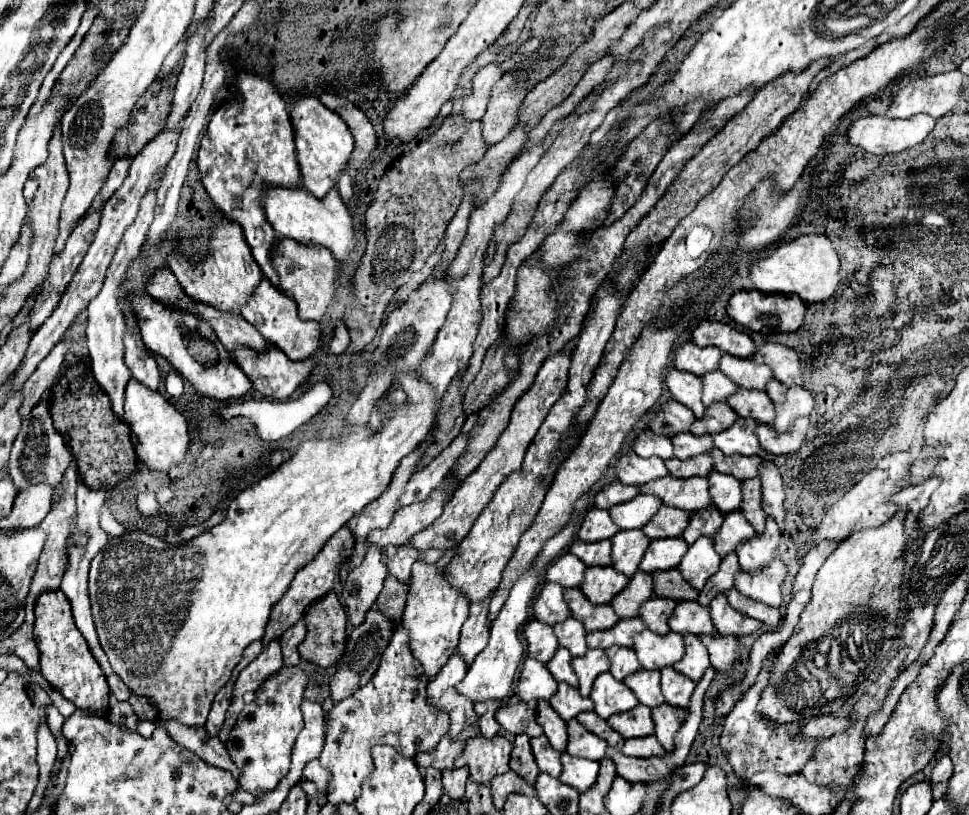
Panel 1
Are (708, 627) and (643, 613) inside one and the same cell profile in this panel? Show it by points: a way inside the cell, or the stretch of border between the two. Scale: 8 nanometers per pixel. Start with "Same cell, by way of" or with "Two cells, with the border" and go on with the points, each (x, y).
Two cells, with the border (670, 630), (668, 622), (670, 616), (673, 615), (673, 611), (676, 607), (677, 601)

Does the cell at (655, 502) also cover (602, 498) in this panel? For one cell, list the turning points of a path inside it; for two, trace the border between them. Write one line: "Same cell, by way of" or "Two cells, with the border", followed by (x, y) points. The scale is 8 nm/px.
Two cells, with the border (609, 511), (610, 508), (613, 508), (616, 504), (626, 503), (628, 502), (628, 500), (633, 500), (639, 493)

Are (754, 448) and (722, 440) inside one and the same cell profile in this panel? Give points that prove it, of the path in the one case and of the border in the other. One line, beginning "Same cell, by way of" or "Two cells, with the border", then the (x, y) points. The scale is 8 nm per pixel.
Same cell, by way of (752, 450)

